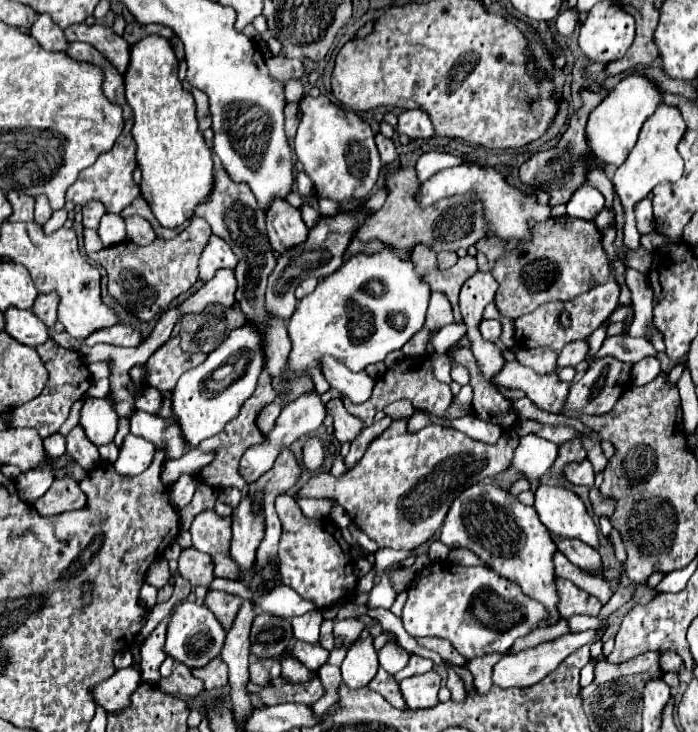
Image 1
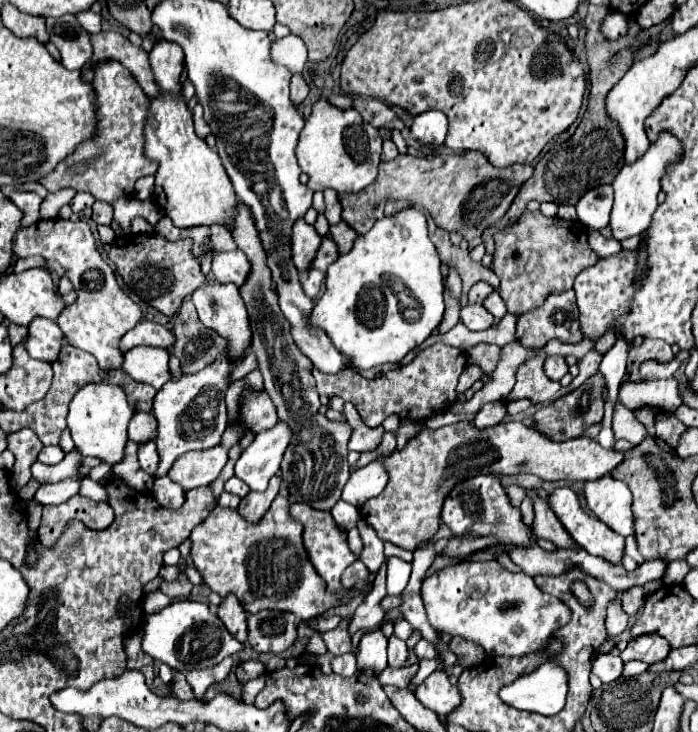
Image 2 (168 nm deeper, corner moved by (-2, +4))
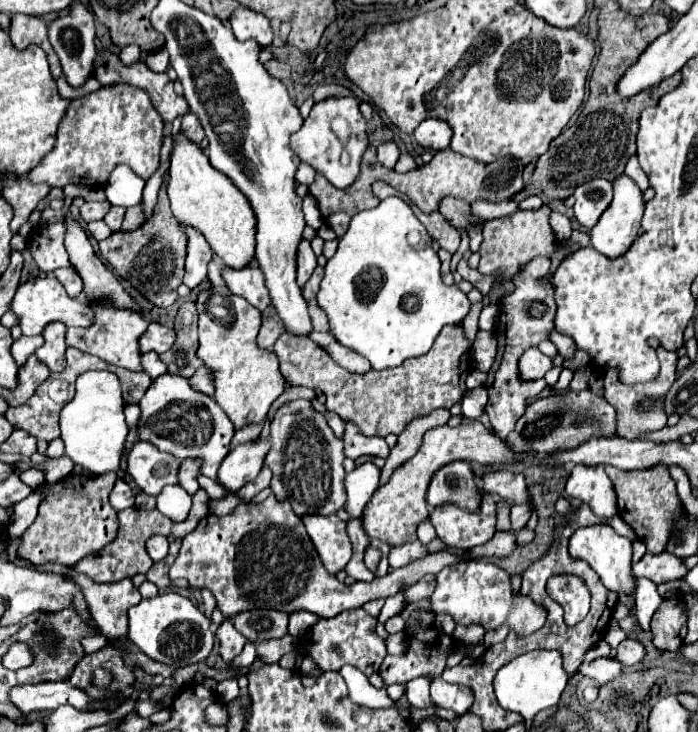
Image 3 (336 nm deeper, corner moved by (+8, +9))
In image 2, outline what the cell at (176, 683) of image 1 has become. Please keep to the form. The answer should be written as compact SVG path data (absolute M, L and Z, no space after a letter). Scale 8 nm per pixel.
M176 672L172 682L174 682L172 692L174 692L174 696L176 696L176 698L182 698L182 700L192 698L192 690L188 688L188 682L186 682L186 678L184 678L184 674L182 674L182 672Z

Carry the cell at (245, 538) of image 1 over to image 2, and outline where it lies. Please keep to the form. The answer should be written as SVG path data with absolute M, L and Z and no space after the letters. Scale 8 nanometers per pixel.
M274 476L274 478L270 480L268 490L264 490L264 492L248 492L248 496L242 498L242 502L240 502L240 506L238 506L238 512L240 512L248 522L260 520L260 518L266 514L266 510L270 508L272 500L276 498L278 488L280 488L280 478Z

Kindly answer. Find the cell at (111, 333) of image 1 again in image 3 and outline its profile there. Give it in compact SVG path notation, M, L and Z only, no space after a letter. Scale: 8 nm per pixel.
M150 323L146 335L138 339L140 351L156 351L156 353L164 353L166 349L172 347L172 343L174 343L174 331L160 323Z

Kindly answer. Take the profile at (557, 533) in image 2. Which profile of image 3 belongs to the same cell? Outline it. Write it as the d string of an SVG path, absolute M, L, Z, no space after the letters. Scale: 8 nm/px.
M494 471L482 477L482 489L486 493L498 493L504 499L510 499L516 505L532 505L530 491L524 481L524 475L510 471Z

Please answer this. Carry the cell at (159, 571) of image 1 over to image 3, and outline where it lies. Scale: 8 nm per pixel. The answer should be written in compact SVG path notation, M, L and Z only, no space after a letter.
M10 537L10 545L8 545L8 549L6 549L6 555L8 555L8 559L10 559L12 563L20 563L22 567L24 567L24 565L30 565L30 567L34 567L36 571L69 575L78 583L78 585L80 585L82 595L84 595L84 599L86 599L86 603L88 603L88 607L90 607L92 619L94 619L94 623L98 625L98 629L102 631L102 635L106 635L108 639L110 639L110 637L114 637L114 639L126 637L126 611L128 611L130 607L134 607L134 603L140 603L140 599L142 599L140 593L138 593L138 589L134 587L132 579L126 577L126 579L116 581L116 583L92 583L92 580L86 575L76 573L75 571L72 571L70 567L64 567L64 565L55 563L34 565L34 563L26 563L26 559L18 557L18 541L20 541L20 537Z

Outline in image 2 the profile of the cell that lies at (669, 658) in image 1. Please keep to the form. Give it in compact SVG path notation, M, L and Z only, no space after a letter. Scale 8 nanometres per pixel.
M644 634L644 636L638 636L636 640L630 640L630 644L626 646L626 650L620 652L620 656L624 662L640 660L646 664L654 664L664 660L668 652L670 652L670 644L662 636Z

